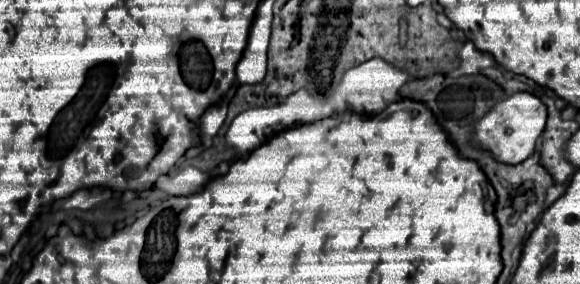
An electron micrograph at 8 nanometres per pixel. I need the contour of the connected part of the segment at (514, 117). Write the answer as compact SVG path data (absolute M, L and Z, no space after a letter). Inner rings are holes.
M520 91L504 101L500 101L492 111L488 111L474 129L474 143L482 149L488 149L498 161L516 163L530 157L534 151L536 137L542 133L546 123L546 105L532 93Z

